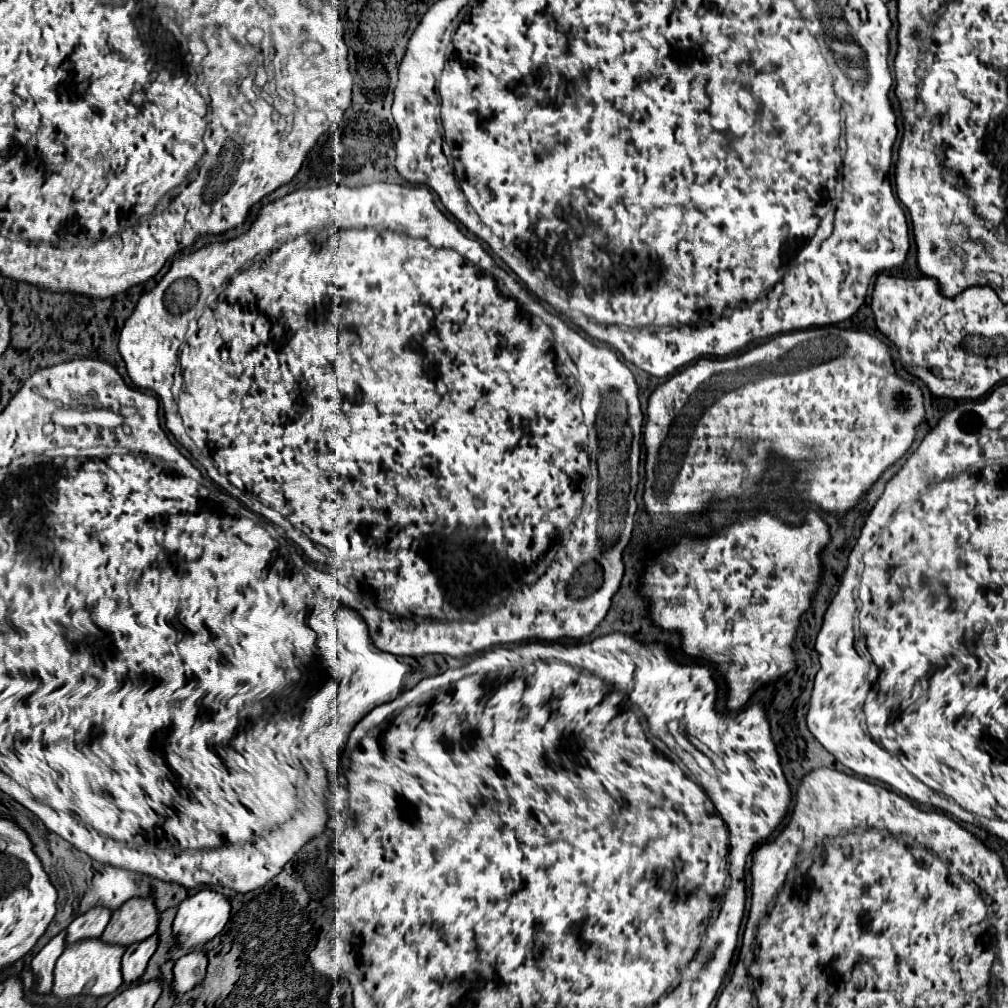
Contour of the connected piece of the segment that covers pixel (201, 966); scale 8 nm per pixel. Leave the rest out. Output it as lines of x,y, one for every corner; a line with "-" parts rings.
189,952
187,956
179,958
173,966
173,984
171,990
175,996
183,996
199,986
205,978
207,956
203,952

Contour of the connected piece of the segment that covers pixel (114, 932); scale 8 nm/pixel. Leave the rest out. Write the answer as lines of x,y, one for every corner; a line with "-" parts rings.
151,898
127,900
111,914
111,920
101,934
101,940
117,946
131,946
157,932
157,908

